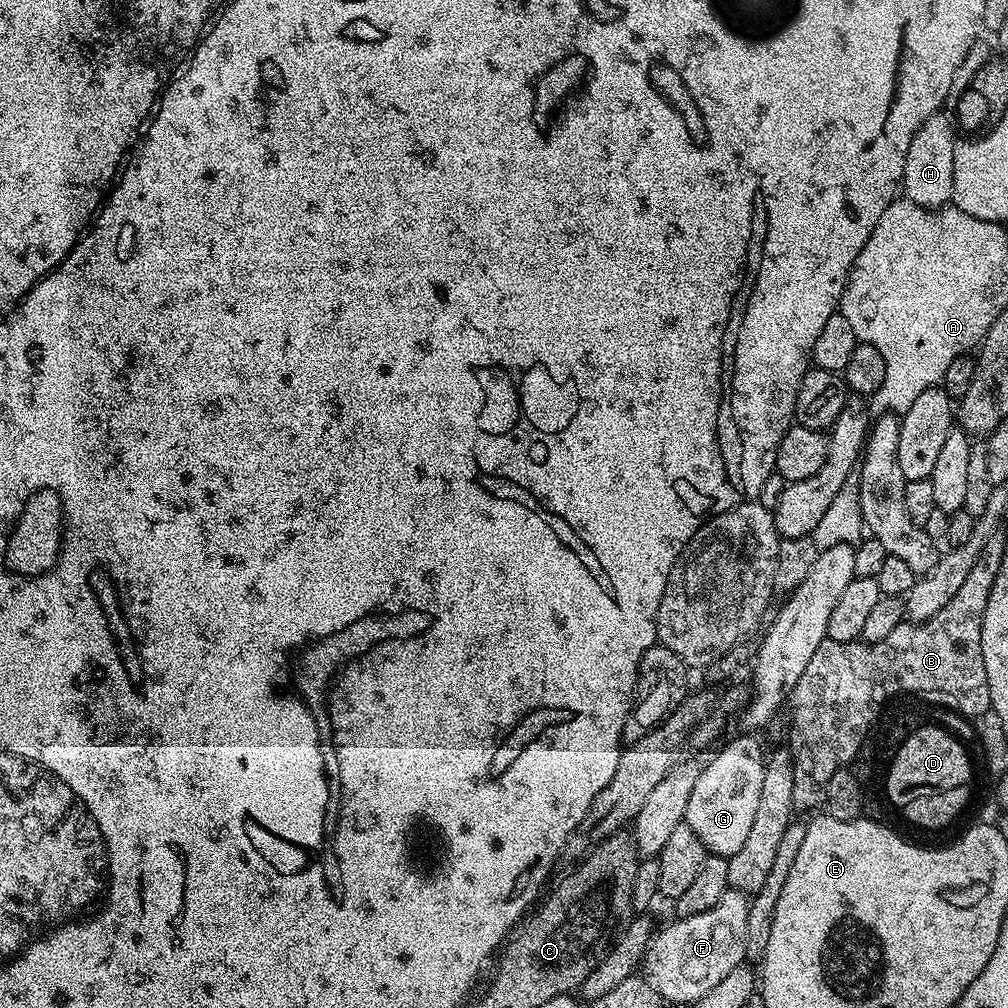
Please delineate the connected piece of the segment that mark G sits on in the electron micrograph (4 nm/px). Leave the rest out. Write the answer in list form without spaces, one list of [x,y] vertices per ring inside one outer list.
[[[744,734],[737,740],[732,740],[709,764],[705,763],[700,770],[698,782],[694,782],[694,790],[690,794],[690,802],[686,806],[684,823],[698,834],[698,838],[703,842],[705,848],[714,856],[730,857],[738,854],[742,850],[742,845],[750,835],[750,826],[754,822],[754,813],[758,810],[758,798],[762,791],[762,778],[766,767],[766,751],[755,740],[755,735]]]

